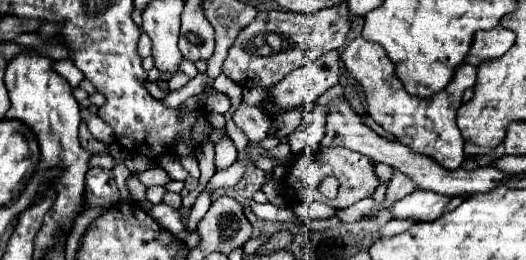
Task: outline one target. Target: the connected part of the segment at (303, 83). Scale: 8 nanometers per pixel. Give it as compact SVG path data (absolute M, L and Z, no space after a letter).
M328 51L320 59L298 67L286 79L276 83L270 89L270 101L274 99L276 107L292 109L306 103L314 103L324 91L334 87L340 79L340 53Z

